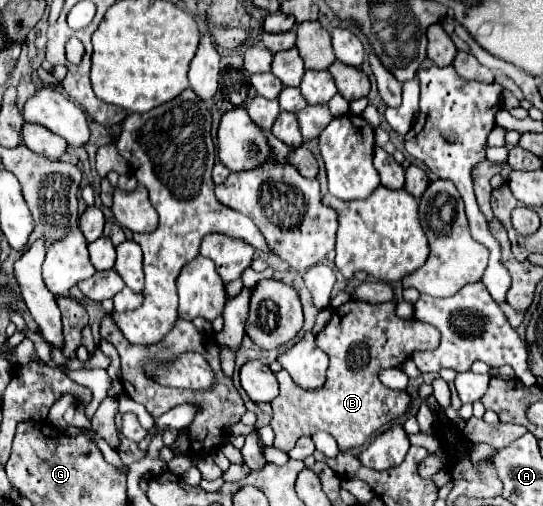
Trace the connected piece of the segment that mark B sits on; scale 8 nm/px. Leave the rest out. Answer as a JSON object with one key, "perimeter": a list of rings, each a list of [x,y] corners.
{"perimeter":[[[349,300],[343,306],[333,310],[329,324],[317,334],[317,346],[323,348],[325,354],[329,354],[327,382],[321,390],[301,390],[288,372],[285,370],[277,372],[281,392],[271,402],[273,406],[271,428],[275,432],[273,446],[285,452],[289,452],[301,436],[313,436],[315,432],[321,432],[321,430],[329,432],[337,440],[341,452],[347,452],[347,450],[363,446],[371,438],[371,434],[377,432],[381,426],[389,422],[397,422],[413,406],[413,398],[407,392],[399,392],[399,390],[391,390],[383,386],[379,380],[379,372],[385,368],[401,366],[405,360],[413,358],[413,354],[419,350],[435,350],[435,346],[439,346],[439,330],[435,330],[435,326],[427,322],[399,318],[395,314],[395,300],[383,302],[383,304],[367,304],[361,300]]]}

